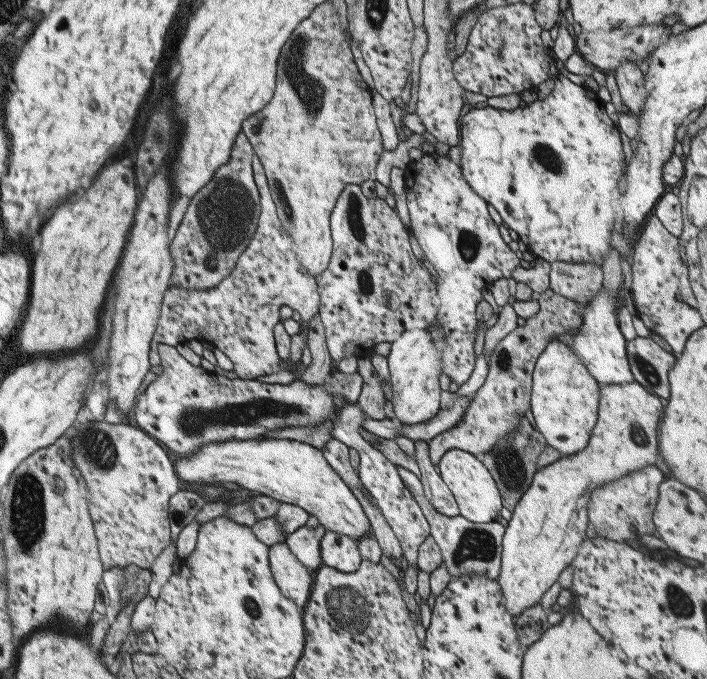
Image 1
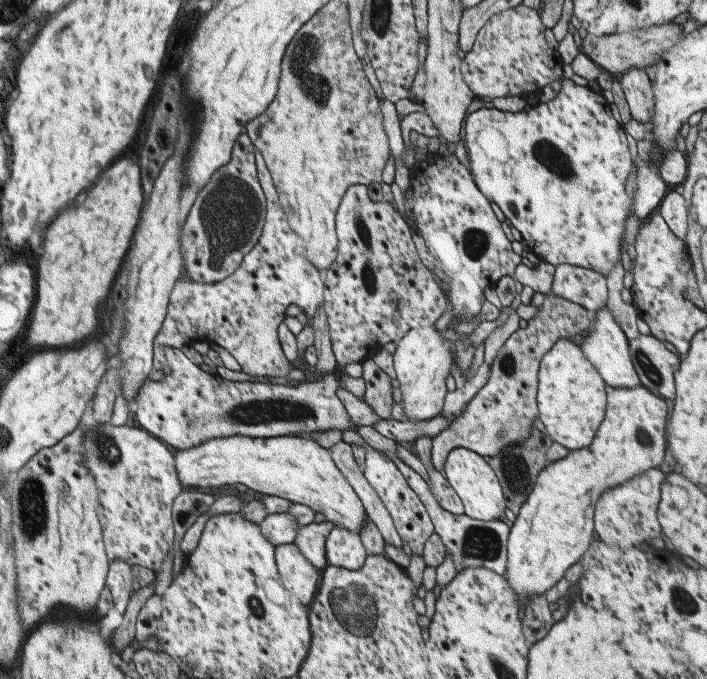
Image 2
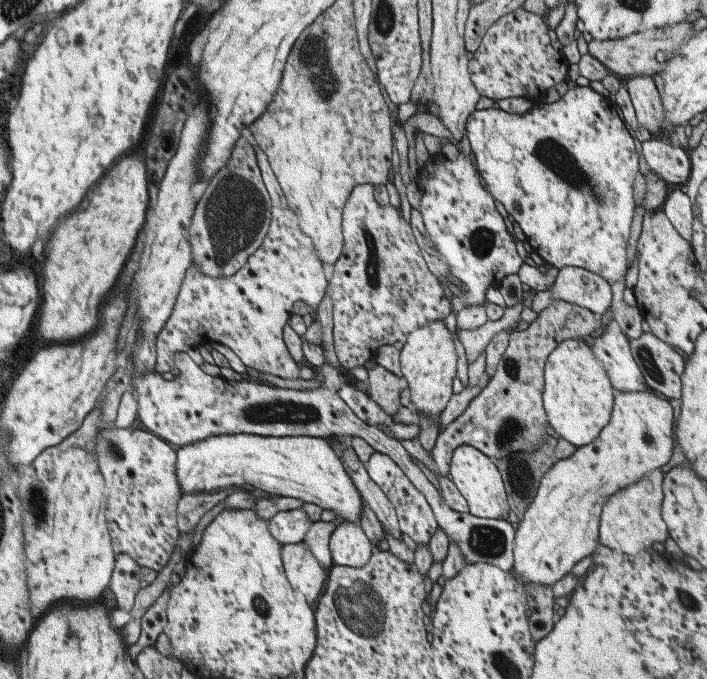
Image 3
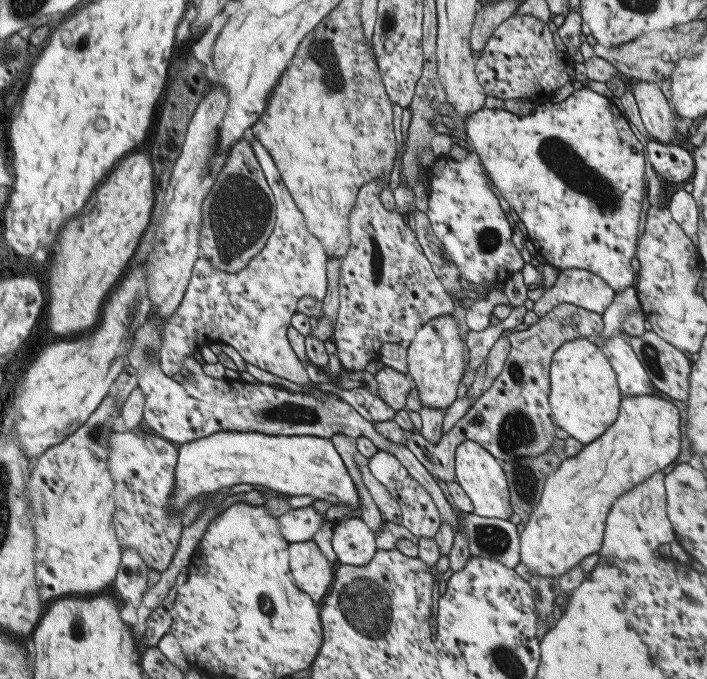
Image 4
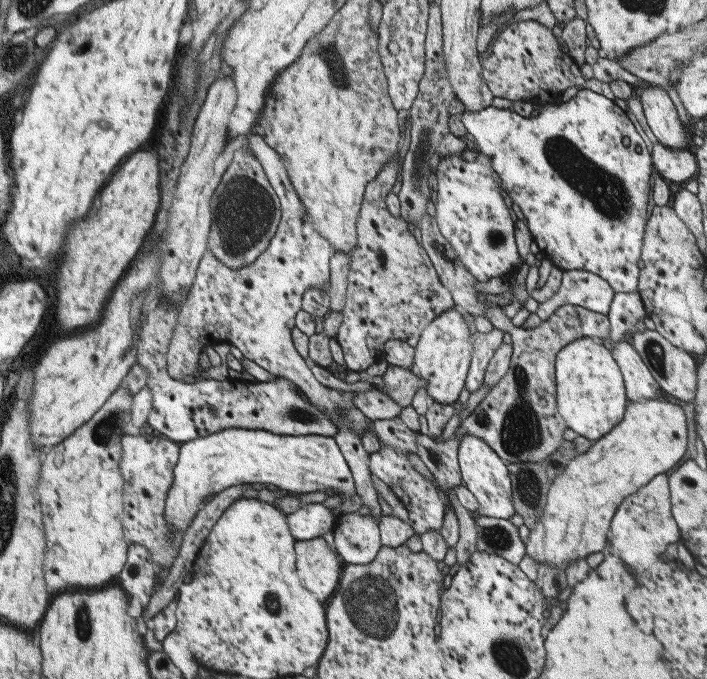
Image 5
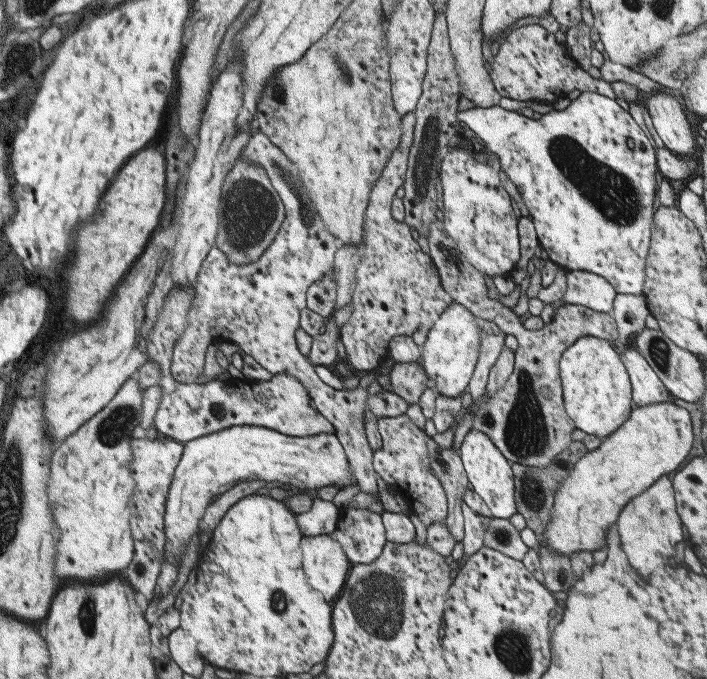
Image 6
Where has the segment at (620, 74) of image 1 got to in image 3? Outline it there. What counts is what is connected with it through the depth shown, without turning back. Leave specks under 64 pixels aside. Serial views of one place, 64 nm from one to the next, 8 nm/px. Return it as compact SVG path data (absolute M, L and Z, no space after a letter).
M645 74L625 76L623 86L629 94L639 126L647 128L649 134L657 138L657 134L661 132L661 124L663 124L663 108L661 108L659 92L655 90L651 76L645 76Z

